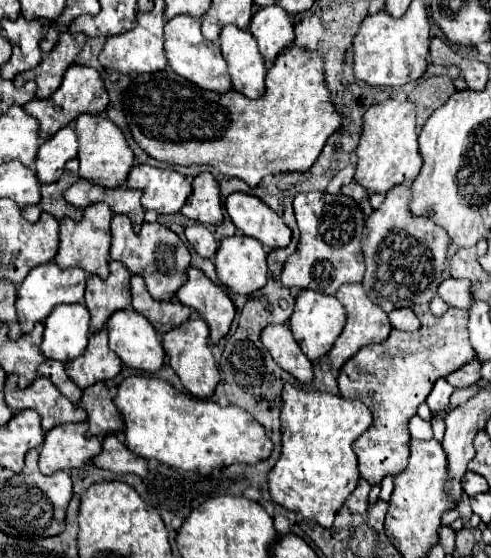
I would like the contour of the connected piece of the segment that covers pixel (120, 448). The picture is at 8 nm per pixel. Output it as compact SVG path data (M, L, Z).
M106 435L100 455L94 459L100 469L110 469L114 473L136 473L140 477L148 475L148 461L134 455L118 435Z

